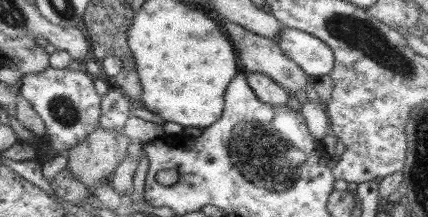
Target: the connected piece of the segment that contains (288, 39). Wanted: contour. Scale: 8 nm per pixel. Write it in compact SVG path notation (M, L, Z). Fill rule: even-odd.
M281 27L273 42L283 55L314 80L327 75L333 67L332 51L322 41L303 31Z

